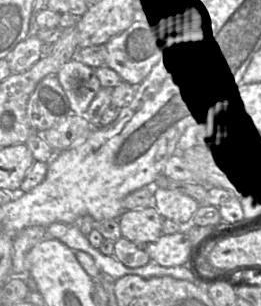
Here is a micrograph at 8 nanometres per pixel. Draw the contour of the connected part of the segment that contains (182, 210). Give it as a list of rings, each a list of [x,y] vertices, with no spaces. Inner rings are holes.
[[[153,186],[153,206],[163,219],[189,225],[200,205],[195,199],[179,191]]]

